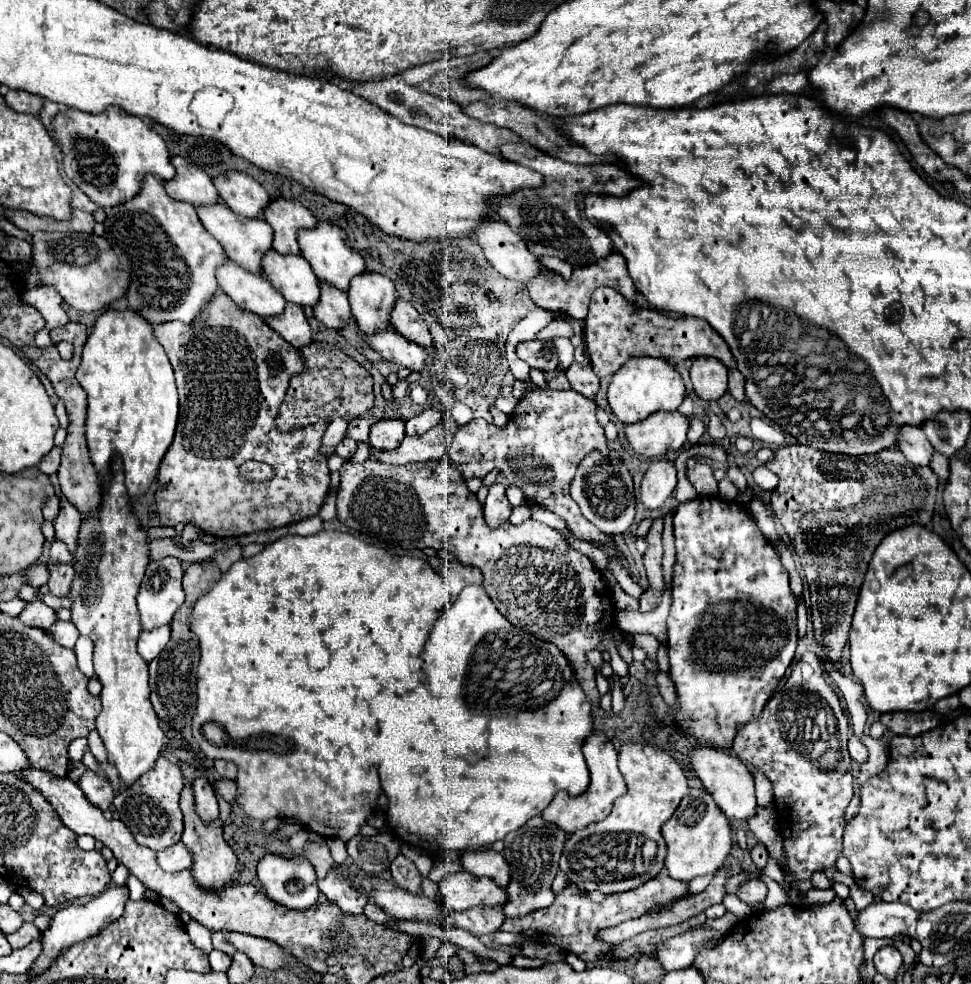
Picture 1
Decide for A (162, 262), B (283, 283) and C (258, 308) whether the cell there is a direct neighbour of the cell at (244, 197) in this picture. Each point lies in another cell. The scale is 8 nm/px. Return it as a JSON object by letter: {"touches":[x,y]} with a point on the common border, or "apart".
{"A":"apart","B":"apart","C":"apart"}

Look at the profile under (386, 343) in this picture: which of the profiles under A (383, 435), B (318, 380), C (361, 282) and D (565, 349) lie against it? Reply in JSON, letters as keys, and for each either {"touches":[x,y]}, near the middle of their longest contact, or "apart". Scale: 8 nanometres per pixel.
{"A":"apart","B":"apart","C":{"touches":[375,333]},"D":"apart"}

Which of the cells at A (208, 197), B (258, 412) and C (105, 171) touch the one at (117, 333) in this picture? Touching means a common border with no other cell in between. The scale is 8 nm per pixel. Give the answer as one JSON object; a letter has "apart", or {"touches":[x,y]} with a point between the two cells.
{"A":"apart","B":{"touches":[177,393]},"C":"apart"}

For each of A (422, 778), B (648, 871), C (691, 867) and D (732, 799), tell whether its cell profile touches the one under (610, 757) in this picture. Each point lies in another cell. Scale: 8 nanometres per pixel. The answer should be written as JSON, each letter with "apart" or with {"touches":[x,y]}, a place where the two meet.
{"A":{"touches":[589,778]},"B":{"touches":[613,802]},"C":"apart","D":"apart"}

